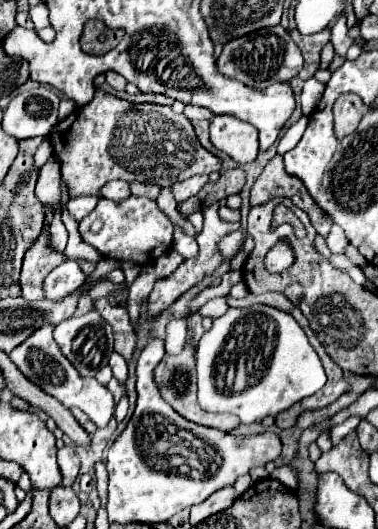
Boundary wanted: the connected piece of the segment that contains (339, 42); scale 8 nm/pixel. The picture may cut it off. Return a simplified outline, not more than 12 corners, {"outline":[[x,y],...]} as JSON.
{"outline":[[341,16],[332,27],[332,43],[338,55],[352,45],[347,19]]}

